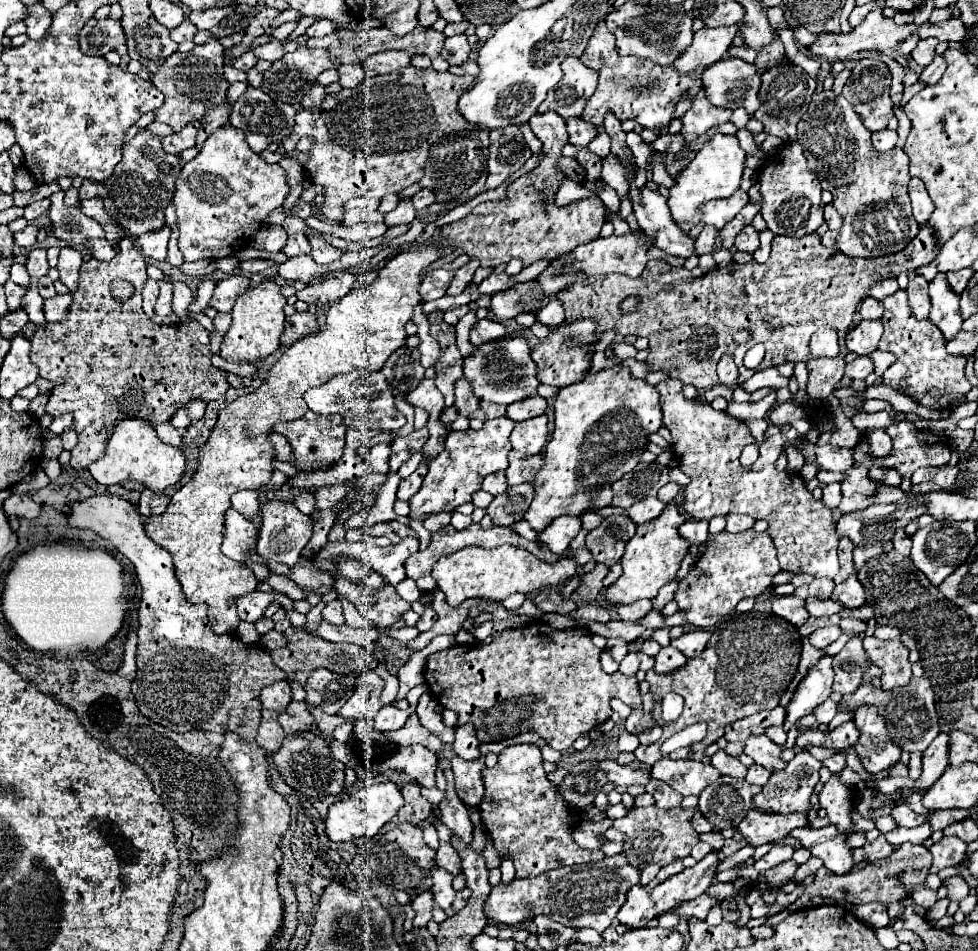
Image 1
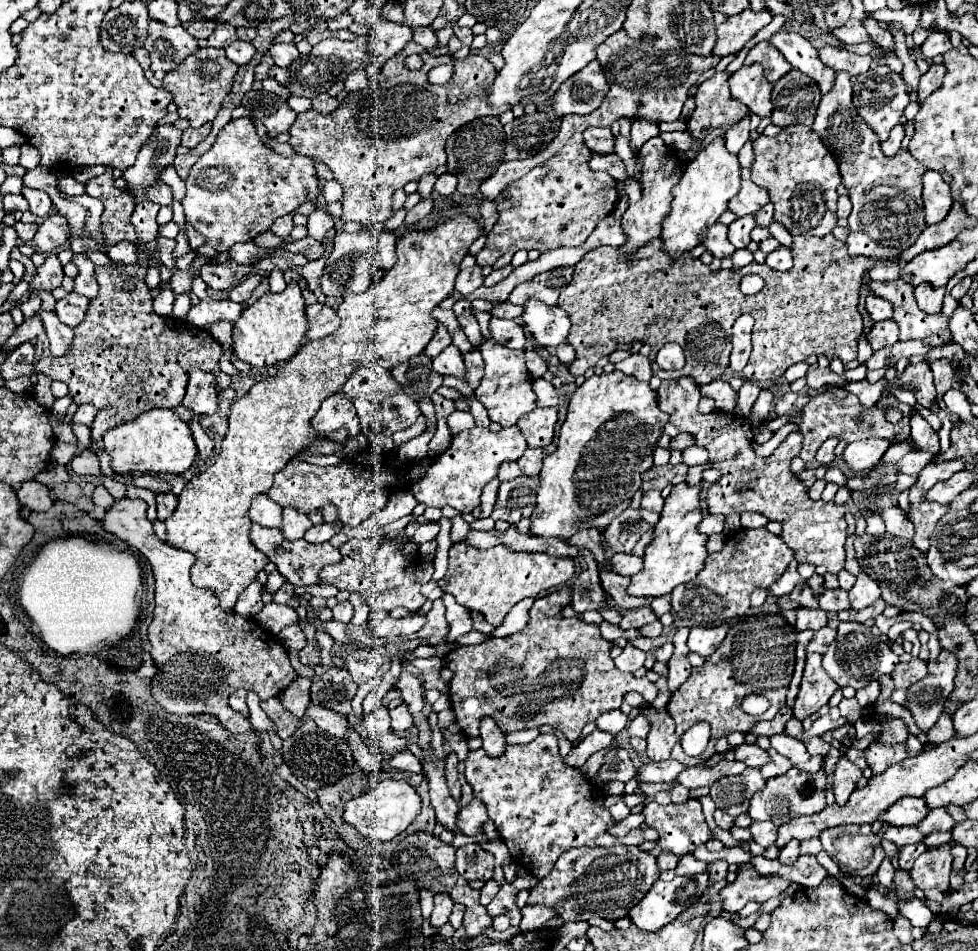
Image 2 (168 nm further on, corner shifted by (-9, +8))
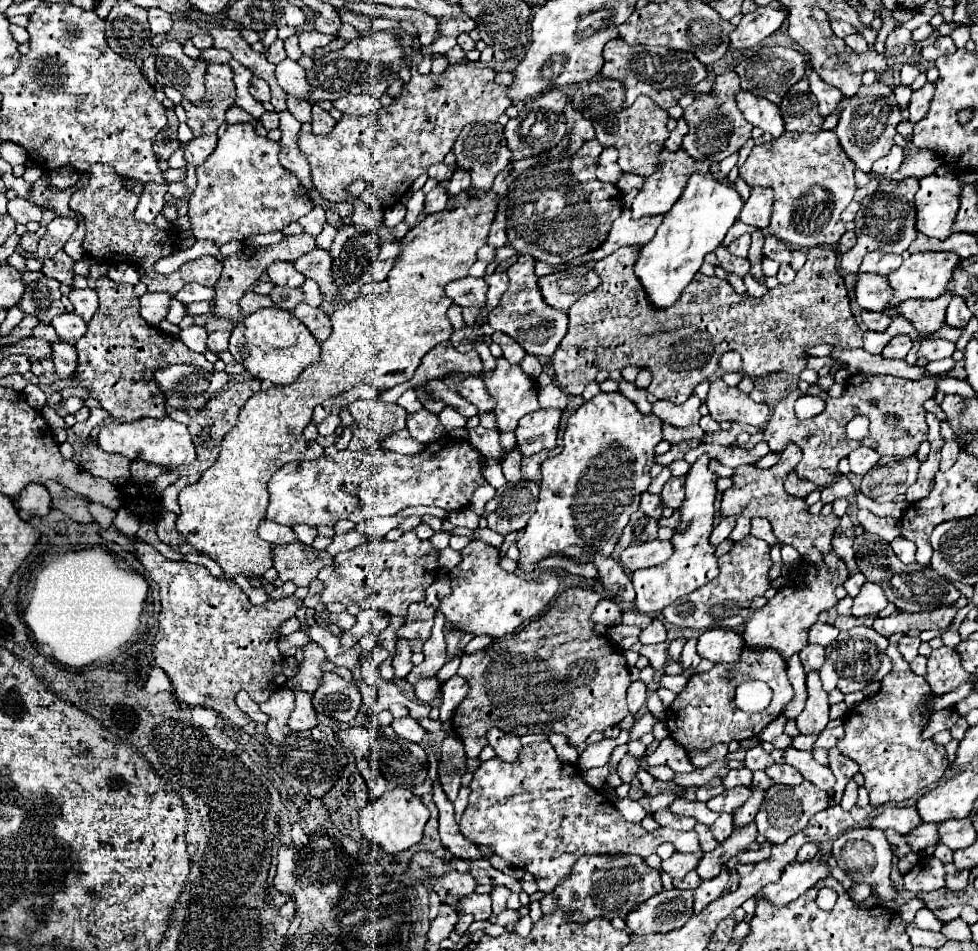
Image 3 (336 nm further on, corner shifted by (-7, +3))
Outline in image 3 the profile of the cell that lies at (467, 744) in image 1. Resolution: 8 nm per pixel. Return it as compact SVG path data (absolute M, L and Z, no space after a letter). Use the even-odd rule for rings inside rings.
M489 729L487 731L487 741L489 745L495 749L495 755L501 759L501 761L515 761L517 755L519 755L519 749L521 749L521 743L519 743L519 737L515 735L505 735L501 729Z

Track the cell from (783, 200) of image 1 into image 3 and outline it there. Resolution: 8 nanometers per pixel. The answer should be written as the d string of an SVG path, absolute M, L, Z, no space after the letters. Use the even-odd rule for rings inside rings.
M817 131L817 133L783 133L781 137L755 145L747 161L739 167L739 175L747 181L749 187L769 185L775 193L773 215L767 227L767 233L781 239L791 247L815 247L815 245L837 245L841 235L845 233L845 223L839 219L841 211L853 201L855 193L855 165L839 147L839 139L835 131Z

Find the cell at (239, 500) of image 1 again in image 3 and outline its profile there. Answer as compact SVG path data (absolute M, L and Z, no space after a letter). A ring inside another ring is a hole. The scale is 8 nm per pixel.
M263 519L263 523L259 523L259 529L257 529L259 537L263 541L269 541L273 545L283 545L283 543L293 543L297 537L295 533L291 531L291 527L287 525L281 525L281 523L275 523L275 521L269 521L269 519Z

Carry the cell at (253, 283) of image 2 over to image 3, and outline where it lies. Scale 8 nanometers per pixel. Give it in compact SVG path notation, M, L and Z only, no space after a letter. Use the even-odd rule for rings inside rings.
M251 289L239 301L239 307L241 307L243 315L251 315L261 307L271 307L271 305L273 305L273 301L271 301L269 295L259 295L259 293L251 291Z

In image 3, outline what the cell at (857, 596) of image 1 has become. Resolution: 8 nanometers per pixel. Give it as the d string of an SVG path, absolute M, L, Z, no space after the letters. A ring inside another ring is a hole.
M865 583L859 591L859 595L853 599L853 615L855 617L877 615L885 607L887 607L887 599L883 595L883 589L877 583Z

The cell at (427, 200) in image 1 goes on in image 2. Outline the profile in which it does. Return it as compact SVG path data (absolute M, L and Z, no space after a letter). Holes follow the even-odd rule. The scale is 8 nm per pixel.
M451 172L441 174L435 184L435 192L441 196L451 196L455 190L457 190L457 178Z

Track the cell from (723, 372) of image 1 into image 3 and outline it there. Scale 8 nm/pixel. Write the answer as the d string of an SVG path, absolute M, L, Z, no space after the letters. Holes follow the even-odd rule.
M731 351L721 357L721 371L741 371L741 367L743 367L743 359L739 353Z

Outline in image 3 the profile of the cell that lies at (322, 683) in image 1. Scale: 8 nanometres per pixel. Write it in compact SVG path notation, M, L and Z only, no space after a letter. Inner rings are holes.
M323 673L319 689L313 693L313 707L335 721L353 721L361 709L361 693L355 683L341 679L337 673Z

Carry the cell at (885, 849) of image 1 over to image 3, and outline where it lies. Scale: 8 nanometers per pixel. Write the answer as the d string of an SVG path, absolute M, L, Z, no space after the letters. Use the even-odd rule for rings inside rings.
M921 823L917 829L905 835L905 841L911 845L913 851L923 851L927 847L937 845L939 843L937 823Z

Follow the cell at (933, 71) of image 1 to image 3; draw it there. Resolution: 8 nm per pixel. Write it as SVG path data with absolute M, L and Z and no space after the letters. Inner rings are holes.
M929 81L919 91L913 93L911 103L909 103L909 113L911 113L909 121L917 123L919 119L923 119L923 115L927 115L933 95L935 95L935 83L929 83Z

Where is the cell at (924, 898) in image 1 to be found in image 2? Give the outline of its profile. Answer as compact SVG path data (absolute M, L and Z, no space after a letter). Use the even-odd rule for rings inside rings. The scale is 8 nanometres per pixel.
M943 844L939 848L925 850L909 870L913 884L921 890L937 888L945 892L949 888L949 874L951 874L951 844Z

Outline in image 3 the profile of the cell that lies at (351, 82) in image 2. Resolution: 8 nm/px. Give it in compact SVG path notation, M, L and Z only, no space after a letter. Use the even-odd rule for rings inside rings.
M367 93L341 97L333 105L335 105L335 109L339 109L345 115L367 115L367 113L379 111L379 107L381 107L381 103L373 95L367 95Z

